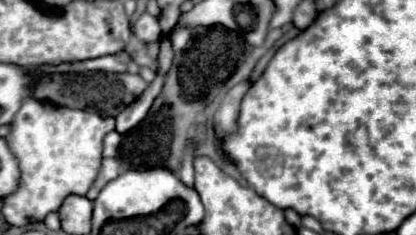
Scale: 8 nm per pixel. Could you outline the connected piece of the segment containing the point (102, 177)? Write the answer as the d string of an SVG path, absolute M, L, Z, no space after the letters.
M104 159L104 161L102 161L102 167L100 167L100 171L98 171L98 177L96 177L96 181L92 183L90 191L86 193L86 197L88 197L88 199L96 199L98 193L100 193L100 189L102 189L108 181L116 179L118 175L120 175L120 165L118 165L118 161L116 161L116 159Z

